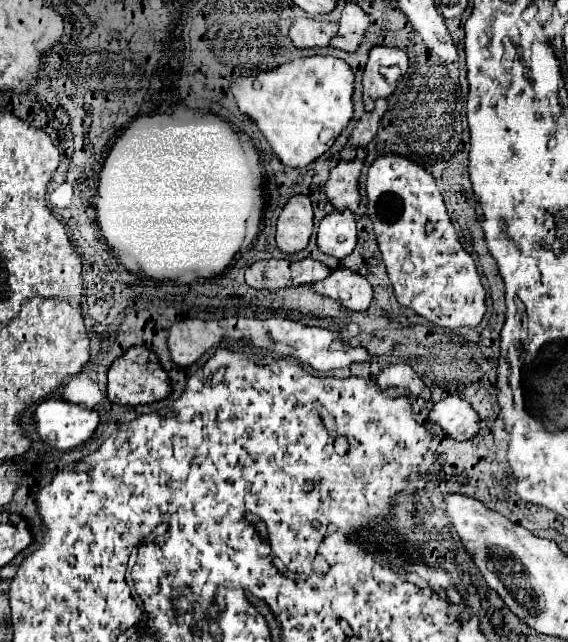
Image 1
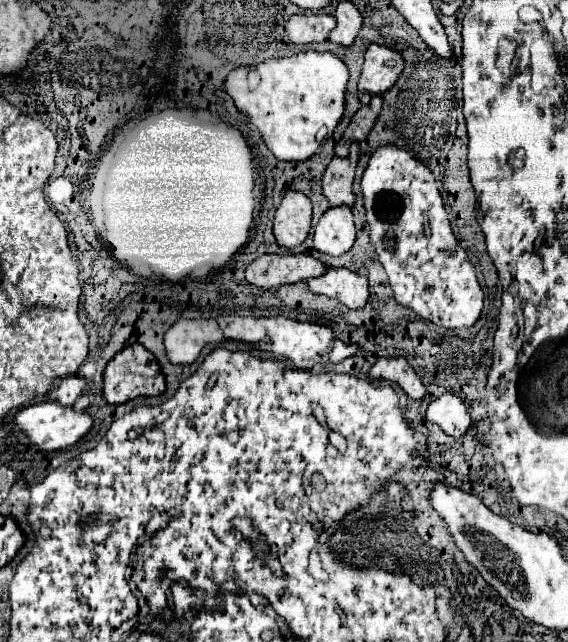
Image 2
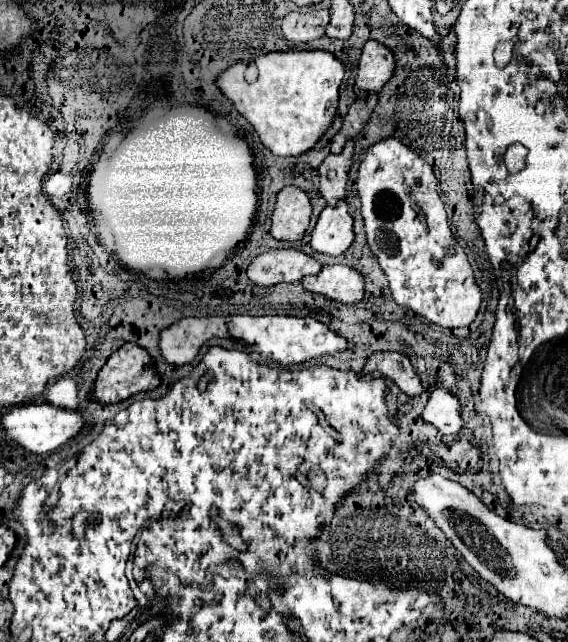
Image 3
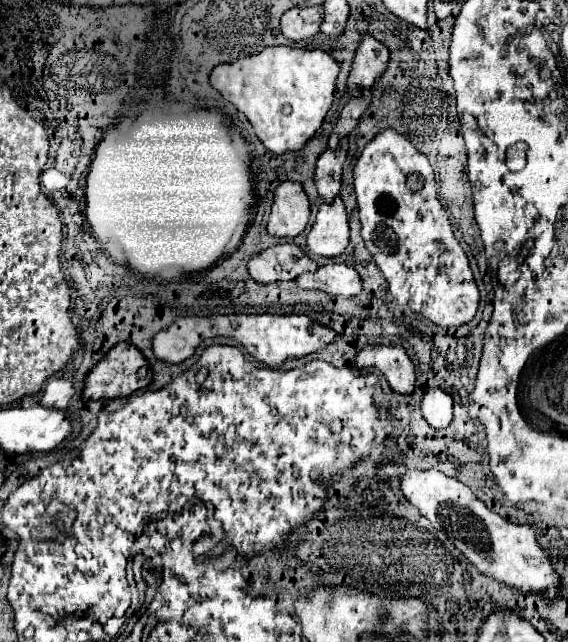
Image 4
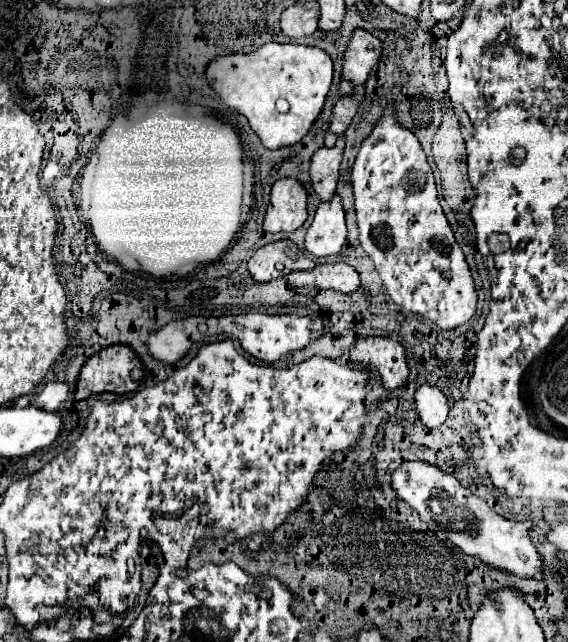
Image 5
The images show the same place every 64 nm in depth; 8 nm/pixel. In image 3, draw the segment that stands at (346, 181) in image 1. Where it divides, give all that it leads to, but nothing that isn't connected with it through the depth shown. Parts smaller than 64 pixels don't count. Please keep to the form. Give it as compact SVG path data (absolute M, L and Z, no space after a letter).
M346 142L342 154L330 154L318 174L320 174L320 194L328 200L328 206L334 206L338 200L346 198L346 182L348 182L348 172L352 166L352 152L354 152L354 142Z

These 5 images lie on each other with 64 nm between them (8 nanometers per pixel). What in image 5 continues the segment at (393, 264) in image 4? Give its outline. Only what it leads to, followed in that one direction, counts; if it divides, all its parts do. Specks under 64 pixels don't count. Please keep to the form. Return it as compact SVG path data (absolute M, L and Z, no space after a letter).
M386 108L384 118L376 124L372 134L362 142L356 162L352 166L356 222L360 232L360 244L372 258L394 304L422 318L432 320L442 330L450 330L468 322L474 316L478 294L464 252L458 246L454 232L448 224L448 218L438 202L436 184L430 172L432 172L430 164L418 138L410 130L396 124L392 108Z

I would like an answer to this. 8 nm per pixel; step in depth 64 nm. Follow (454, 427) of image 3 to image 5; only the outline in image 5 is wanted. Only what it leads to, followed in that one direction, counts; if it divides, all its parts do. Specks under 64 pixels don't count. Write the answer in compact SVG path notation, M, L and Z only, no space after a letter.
M420 386L416 390L416 410L420 420L428 428L438 428L448 418L448 398L446 394L436 386Z

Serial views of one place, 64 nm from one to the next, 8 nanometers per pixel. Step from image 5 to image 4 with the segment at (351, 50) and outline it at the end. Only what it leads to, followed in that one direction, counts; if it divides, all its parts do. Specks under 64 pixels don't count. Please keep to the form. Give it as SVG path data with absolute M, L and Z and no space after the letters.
M362 36L352 64L352 72L348 76L348 88L372 88L374 82L388 68L388 60L390 52L382 42L374 40L372 36Z

